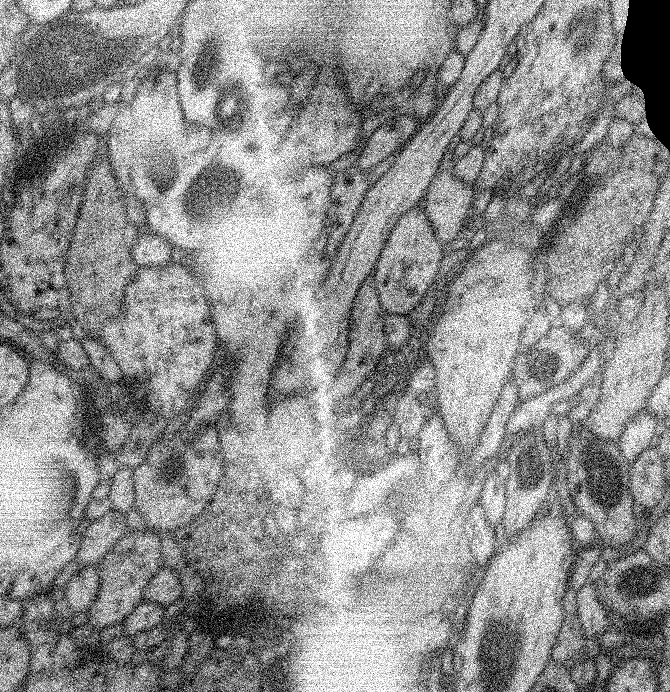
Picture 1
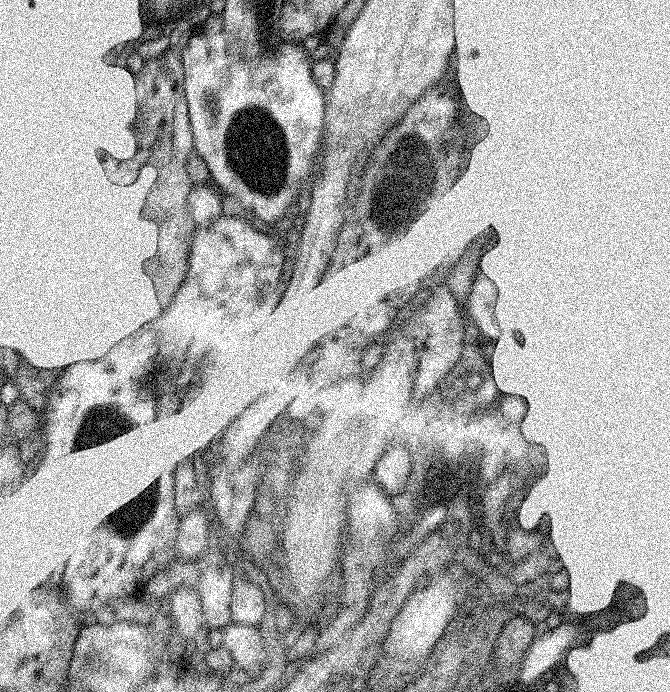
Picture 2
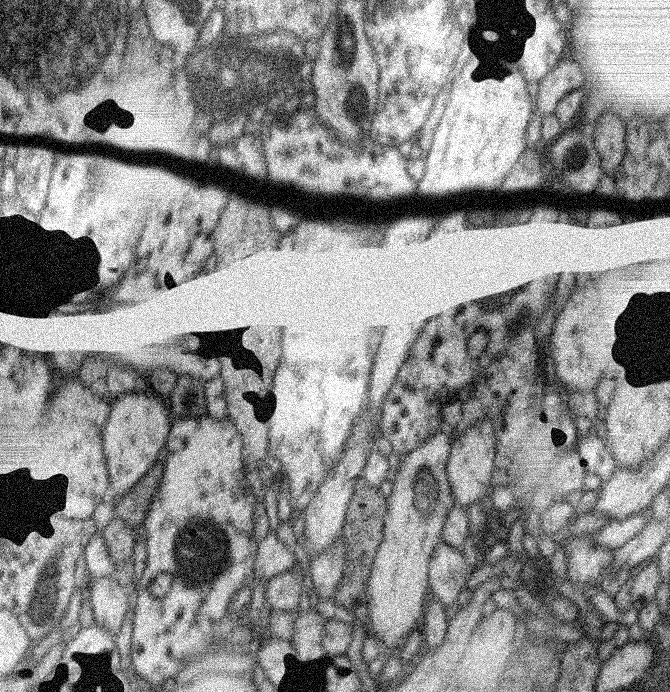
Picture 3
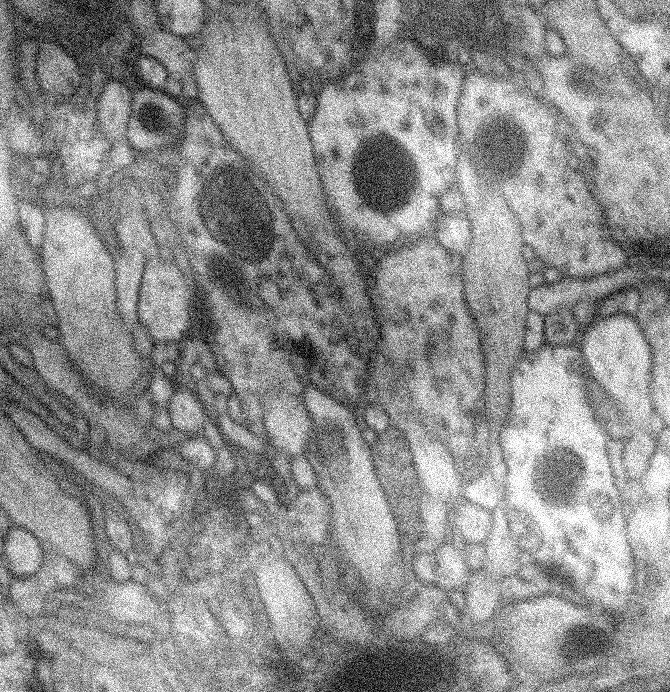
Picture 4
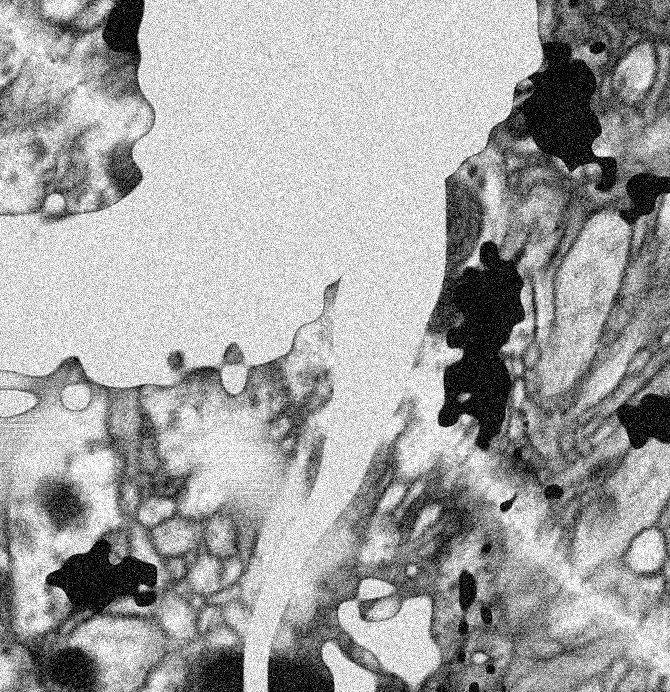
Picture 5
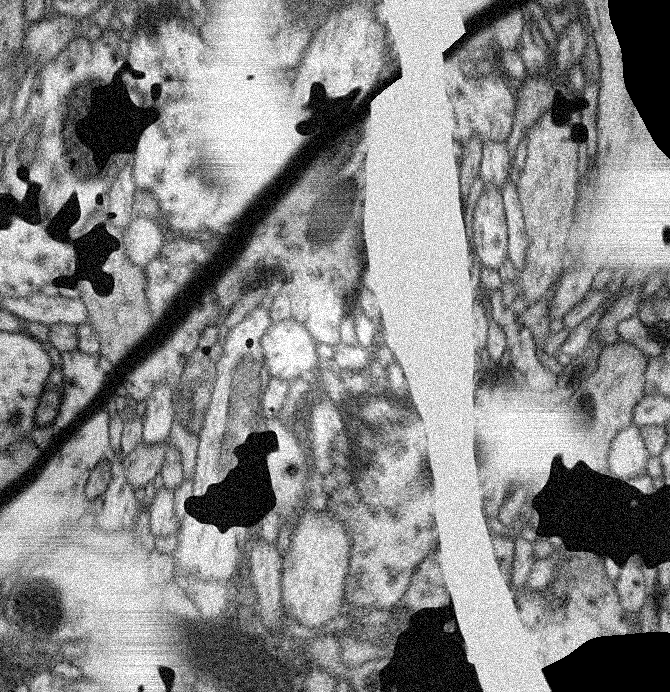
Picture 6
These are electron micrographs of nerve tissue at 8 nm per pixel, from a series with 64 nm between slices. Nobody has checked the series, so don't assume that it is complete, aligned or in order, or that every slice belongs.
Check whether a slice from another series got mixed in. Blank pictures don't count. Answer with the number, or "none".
none

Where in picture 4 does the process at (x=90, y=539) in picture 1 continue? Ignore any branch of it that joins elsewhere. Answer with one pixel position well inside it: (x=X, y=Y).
(x=473, y=525)

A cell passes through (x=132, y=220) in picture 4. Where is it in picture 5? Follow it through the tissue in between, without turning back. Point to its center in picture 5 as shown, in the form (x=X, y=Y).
(x=540, y=250)

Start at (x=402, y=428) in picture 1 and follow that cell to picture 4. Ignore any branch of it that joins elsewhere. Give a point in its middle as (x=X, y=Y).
(x=187, y=415)

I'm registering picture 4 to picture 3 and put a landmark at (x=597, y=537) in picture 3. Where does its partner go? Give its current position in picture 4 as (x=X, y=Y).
(x=161, y=475)

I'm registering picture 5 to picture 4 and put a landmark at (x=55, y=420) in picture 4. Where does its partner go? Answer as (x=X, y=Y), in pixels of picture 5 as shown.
(x=603, y=428)

